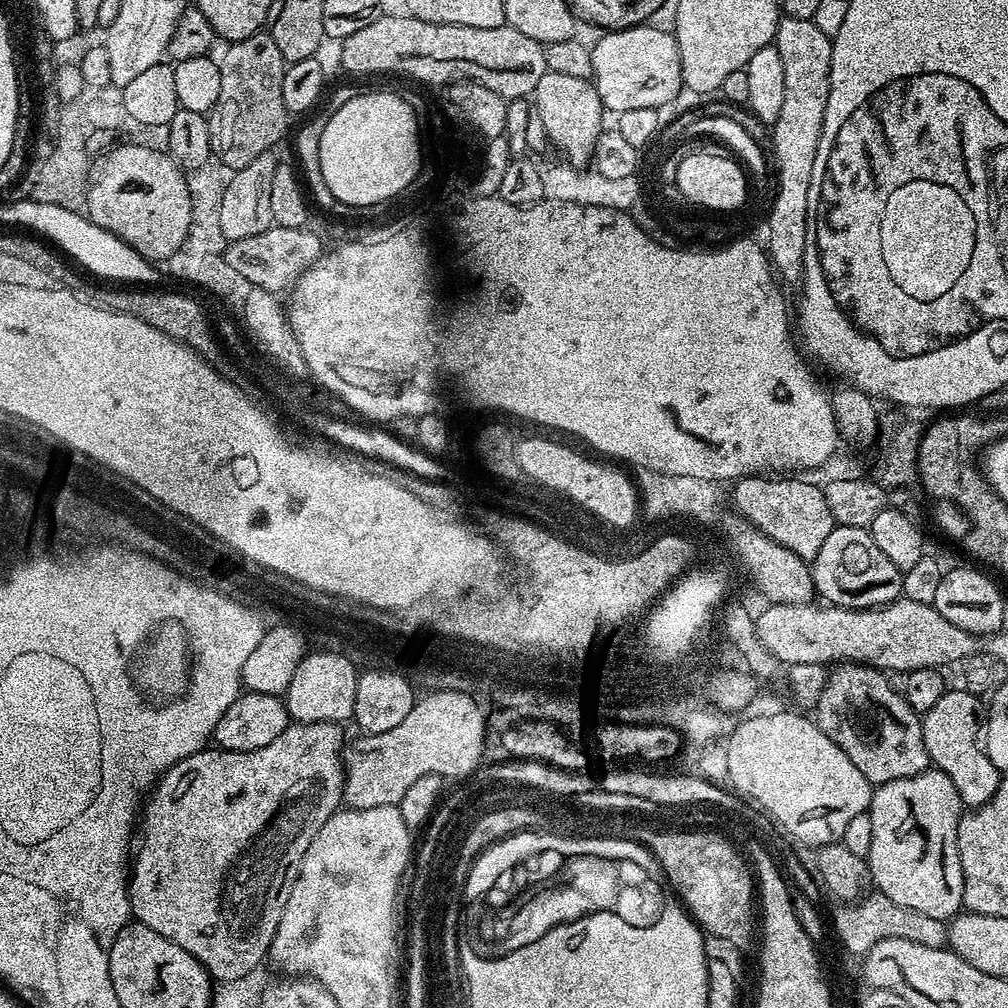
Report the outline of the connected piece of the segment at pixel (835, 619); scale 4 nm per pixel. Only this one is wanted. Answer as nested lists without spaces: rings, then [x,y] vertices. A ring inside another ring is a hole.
[[[901,597],[891,604],[883,604],[880,608],[838,608],[809,602],[768,604],[765,609],[764,613],[759,613],[755,617],[760,643],[766,646],[771,655],[787,666],[794,664],[824,666],[827,665],[827,660],[832,660],[831,662],[867,664],[870,668],[881,669],[888,674],[893,674],[892,672],[907,674],[916,669],[949,667],[976,652],[978,648],[977,637],[947,621],[931,604],[910,601],[906,597]]]

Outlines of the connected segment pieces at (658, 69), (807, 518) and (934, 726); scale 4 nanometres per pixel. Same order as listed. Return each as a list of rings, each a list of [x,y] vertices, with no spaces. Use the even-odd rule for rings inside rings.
[[[651,23],[640,24],[636,28],[627,28],[621,32],[609,32],[601,35],[601,40],[591,45],[592,74],[596,93],[600,96],[609,113],[619,114],[626,110],[639,108],[662,108],[673,103],[672,100],[682,92],[682,70],[678,42],[672,32],[663,32],[652,27]]]
[[[764,474],[744,476],[731,485],[732,504],[744,515],[741,517],[763,536],[769,536],[778,546],[811,562],[837,523],[830,514],[830,506],[826,506],[823,487],[804,479],[808,478],[769,478]]]
[[[961,689],[945,690],[942,698],[928,712],[923,713],[922,738],[926,746],[931,767],[945,772],[954,782],[954,790],[958,790],[960,803],[965,809],[981,808],[990,798],[994,798],[994,790],[998,790],[1002,773],[990,762],[982,743],[982,704],[981,697]]]

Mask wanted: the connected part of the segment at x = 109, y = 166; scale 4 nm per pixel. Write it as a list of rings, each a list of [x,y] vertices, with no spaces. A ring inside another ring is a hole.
[[[120,148],[120,152],[111,152],[108,160],[102,161],[100,168],[92,171],[92,216],[94,223],[124,240],[146,259],[153,262],[168,260],[183,249],[192,225],[187,175],[167,151]]]

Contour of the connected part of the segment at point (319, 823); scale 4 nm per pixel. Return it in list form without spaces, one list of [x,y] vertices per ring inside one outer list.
[[[292,722],[286,730],[282,730],[282,734],[278,734],[278,738],[274,738],[274,742],[269,742],[267,746],[261,746],[258,750],[226,752],[223,748],[212,746],[205,751],[190,754],[167,768],[147,793],[142,804],[142,819],[138,824],[140,849],[137,852],[135,849],[128,874],[128,901],[135,923],[150,926],[150,930],[162,934],[162,938],[182,946],[186,954],[193,956],[207,970],[213,981],[236,980],[259,969],[262,965],[260,963],[268,956],[268,947],[271,946],[274,934],[278,930],[278,922],[282,922],[282,914],[286,910],[292,884],[300,872],[302,858],[306,858],[306,850],[310,850],[310,842],[314,842],[318,830],[322,830],[326,821],[341,807],[344,796],[342,753],[346,747],[342,729],[340,724],[330,722]]]

